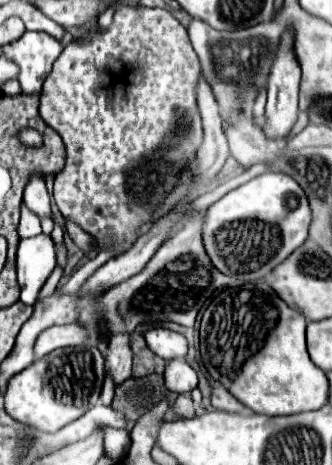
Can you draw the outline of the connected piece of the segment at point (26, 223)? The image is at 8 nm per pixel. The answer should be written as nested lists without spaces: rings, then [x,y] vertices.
[[[22,204],[22,218],[20,218],[20,226],[18,226],[18,234],[20,238],[30,238],[40,234],[40,218],[26,208],[26,204]]]

